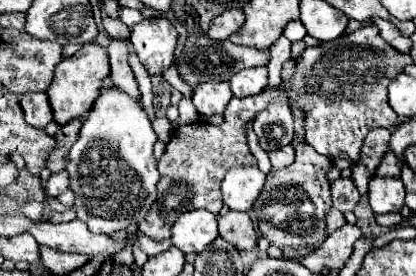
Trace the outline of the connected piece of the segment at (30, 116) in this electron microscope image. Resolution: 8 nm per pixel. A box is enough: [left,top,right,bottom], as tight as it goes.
[20,92,52,128]

